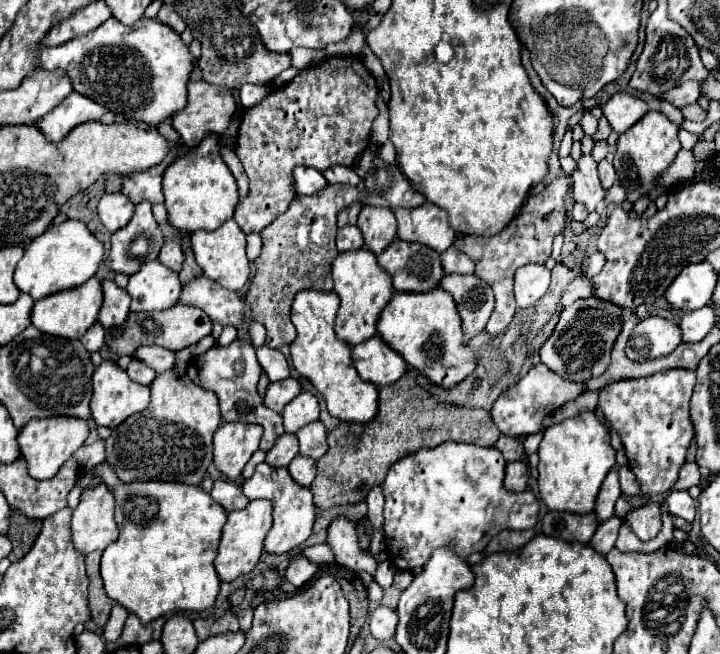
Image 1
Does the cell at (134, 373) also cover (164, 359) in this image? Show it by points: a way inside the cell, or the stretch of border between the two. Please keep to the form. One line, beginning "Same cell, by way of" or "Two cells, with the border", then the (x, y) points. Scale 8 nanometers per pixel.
Two cells, with the border (133, 359), (137, 359), (141, 362), (144, 362), (145, 364), (147, 364), (147, 366), (153, 368), (153, 370), (156, 370), (158, 375)

